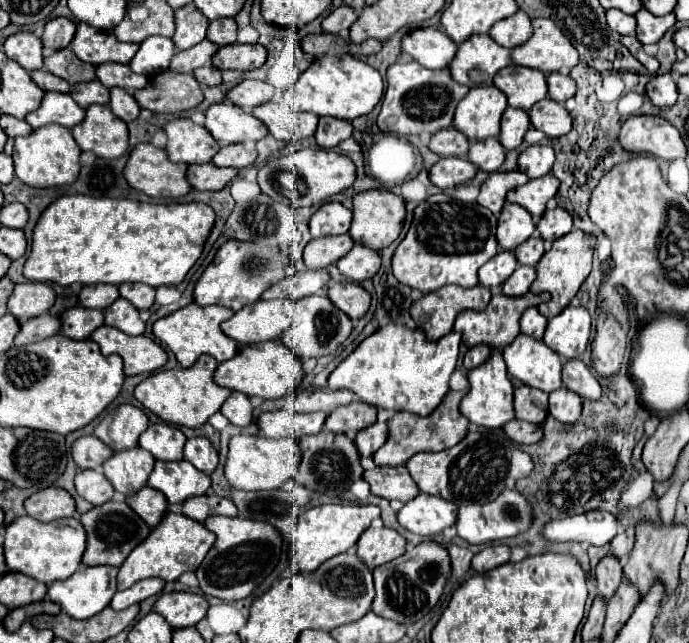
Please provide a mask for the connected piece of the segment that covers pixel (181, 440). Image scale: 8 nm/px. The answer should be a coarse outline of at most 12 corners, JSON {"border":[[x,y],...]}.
{"border":[[151,424],[139,446],[157,460],[181,460],[185,434]]}

